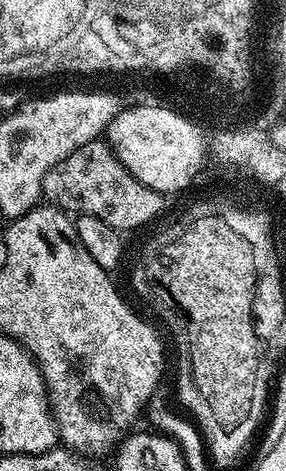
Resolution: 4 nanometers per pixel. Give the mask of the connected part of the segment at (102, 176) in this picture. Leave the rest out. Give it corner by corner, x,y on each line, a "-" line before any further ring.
97,138
78,146
72,154
62,158
44,176
43,199
63,208
69,214
102,218
106,226
114,226
128,234
131,228
148,224
164,208
165,193
155,192
146,186
116,156
107,139

